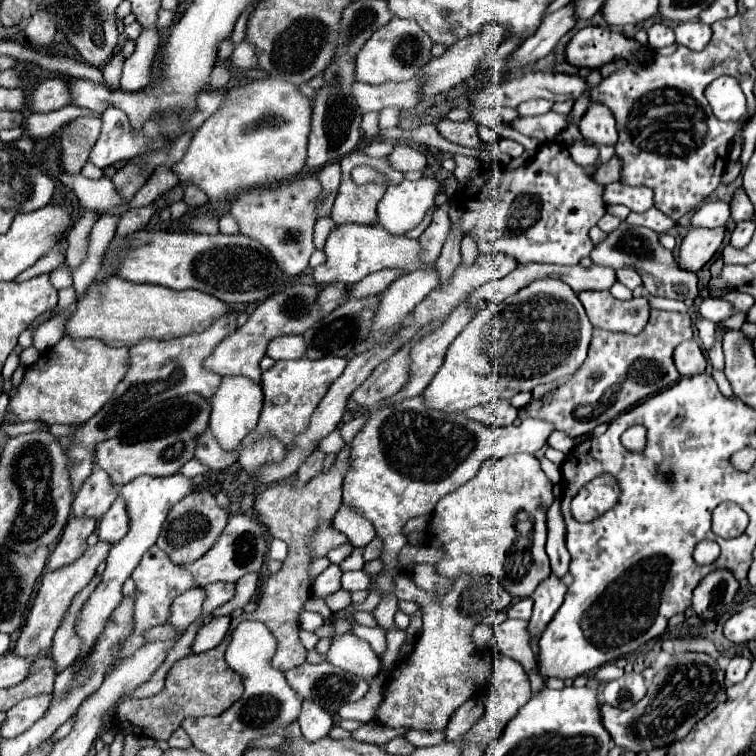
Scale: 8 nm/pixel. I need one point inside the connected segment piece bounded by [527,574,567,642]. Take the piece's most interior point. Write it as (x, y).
(549, 596)

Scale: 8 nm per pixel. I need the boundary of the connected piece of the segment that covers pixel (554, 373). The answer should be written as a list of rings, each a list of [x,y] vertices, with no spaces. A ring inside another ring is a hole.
[[[551,278],[535,280],[521,292],[509,296],[509,300],[503,304],[489,304],[489,308],[475,314],[467,328],[447,348],[443,366],[423,390],[423,400],[427,408],[435,410],[465,410],[469,406],[481,404],[479,394],[507,394],[507,400],[511,400],[515,394],[529,392],[537,384],[567,380],[585,362],[591,332],[593,326],[585,314],[585,308],[567,284]]]

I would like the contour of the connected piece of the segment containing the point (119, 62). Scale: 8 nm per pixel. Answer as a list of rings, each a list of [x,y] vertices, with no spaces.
[[[115,54],[115,58],[103,66],[103,78],[105,78],[105,86],[107,86],[111,92],[119,90],[121,66],[123,66],[123,58],[121,58],[121,54]]]

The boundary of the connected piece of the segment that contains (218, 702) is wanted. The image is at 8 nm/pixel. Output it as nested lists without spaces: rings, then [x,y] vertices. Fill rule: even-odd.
[[[231,634],[225,636],[225,640],[209,652],[203,654],[189,654],[181,660],[177,660],[169,672],[167,672],[167,684],[163,690],[149,698],[131,698],[117,706],[115,710],[115,730],[121,730],[123,726],[119,722],[129,722],[129,732],[135,736],[149,734],[149,738],[167,740],[171,732],[175,732],[181,722],[189,716],[219,716],[223,714],[233,702],[237,702],[243,694],[243,680],[241,676],[227,666],[223,660],[225,650],[231,642]]]

